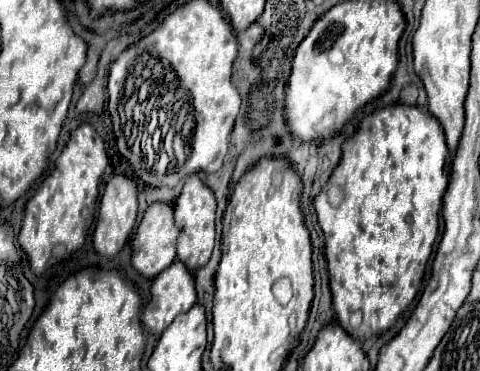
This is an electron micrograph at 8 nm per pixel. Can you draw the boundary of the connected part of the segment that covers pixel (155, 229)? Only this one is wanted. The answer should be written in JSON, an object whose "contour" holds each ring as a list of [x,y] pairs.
{"contour":[[[154,202],[146,210],[146,214],[134,234],[134,240],[132,240],[134,268],[146,278],[156,278],[164,268],[168,268],[168,264],[172,264],[176,260],[178,236],[180,236],[180,228],[176,228],[176,224],[174,224],[174,206],[166,204],[166,202]]]}

